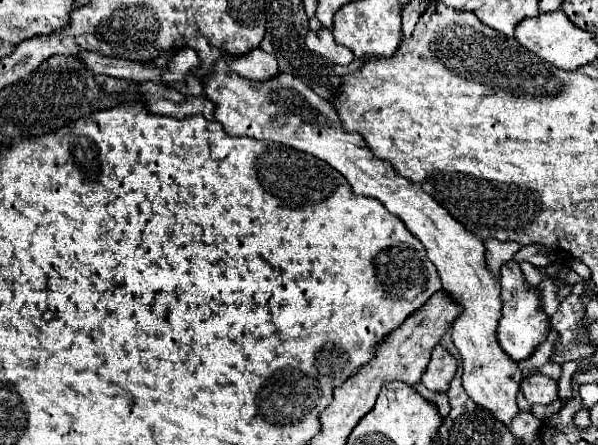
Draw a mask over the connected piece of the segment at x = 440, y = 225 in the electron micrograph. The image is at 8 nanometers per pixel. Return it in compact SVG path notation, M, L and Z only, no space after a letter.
M217 60L213 70L203 80L205 96L215 104L213 118L223 124L229 136L251 136L255 140L277 142L299 152L309 152L339 170L353 192L371 196L395 216L399 216L411 234L415 234L427 250L427 258L437 266L443 288L463 306L461 316L451 324L453 344L463 360L463 386L469 398L485 408L493 418L511 426L519 414L517 390L521 370L517 364L499 350L495 342L495 326L501 314L501 298L495 276L485 268L485 246L463 224L459 224L447 210L443 210L419 184L395 174L391 164L373 156L365 140L357 132L345 132L331 104L319 98L299 78L279 72L271 80L255 82L235 74L225 60Z

